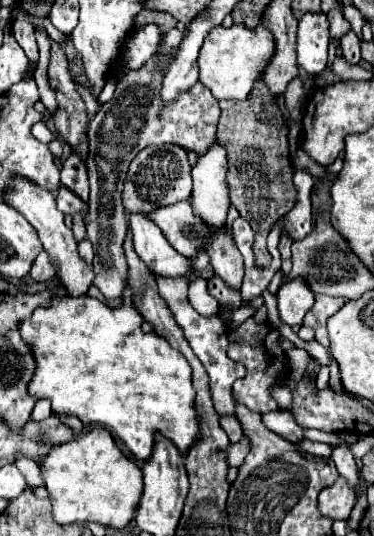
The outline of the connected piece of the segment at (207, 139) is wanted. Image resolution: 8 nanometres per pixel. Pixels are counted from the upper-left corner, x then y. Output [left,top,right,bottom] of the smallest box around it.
[84,61,220,301]

